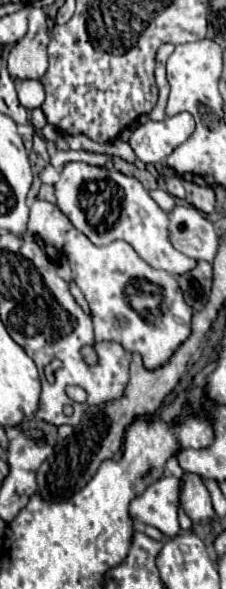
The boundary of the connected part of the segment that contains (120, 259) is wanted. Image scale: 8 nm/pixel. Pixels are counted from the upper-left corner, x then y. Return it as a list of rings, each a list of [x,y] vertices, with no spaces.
[[[35,198],[31,204],[31,216],[29,216],[29,226],[25,236],[35,240],[41,248],[45,244],[51,244],[59,254],[63,254],[63,258],[69,260],[73,282],[81,288],[93,312],[93,326],[95,326],[97,340],[115,340],[127,352],[139,352],[147,368],[159,368],[177,350],[177,344],[181,344],[181,340],[189,336],[189,320],[193,310],[185,304],[175,276],[165,270],[151,268],[147,262],[143,262],[137,256],[137,252],[127,242],[115,240],[107,246],[95,246],[83,232],[77,232],[77,228],[73,228],[69,218],[55,204],[39,198]]]

